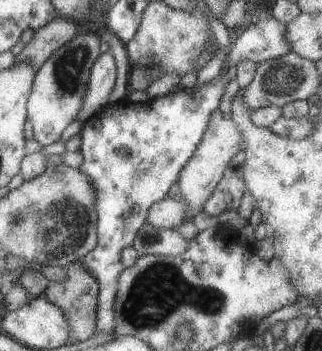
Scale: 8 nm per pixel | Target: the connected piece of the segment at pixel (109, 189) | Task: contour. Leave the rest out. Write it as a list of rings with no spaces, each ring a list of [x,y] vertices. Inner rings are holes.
[[[272,16],[257,23],[247,22],[232,43],[223,65],[226,71],[222,75],[191,88],[178,86],[164,97],[148,99],[141,104],[128,99],[108,103],[80,126],[78,135],[82,163],[77,168],[90,179],[97,215],[97,243],[80,259],[99,285],[92,335],[114,334],[114,298],[118,274],[124,269],[120,263],[120,251],[132,245],[136,231],[145,222],[148,208],[166,197],[170,185],[176,183],[180,170],[200,143],[210,113],[218,107],[228,81],[235,79],[236,65],[244,60],[256,64],[292,52],[284,39],[284,26]]]

